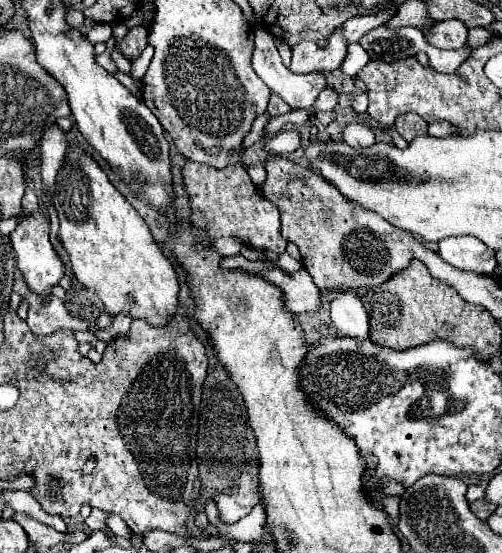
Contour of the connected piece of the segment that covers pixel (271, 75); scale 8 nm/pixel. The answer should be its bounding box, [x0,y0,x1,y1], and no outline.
[253,23,325,109]

